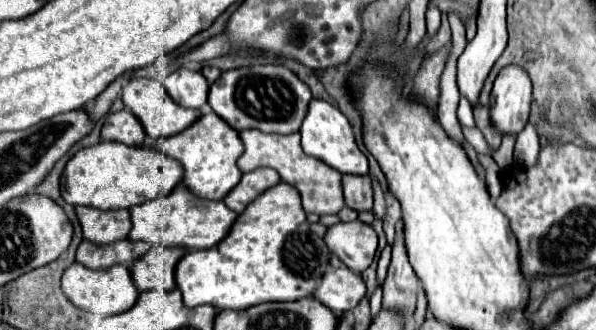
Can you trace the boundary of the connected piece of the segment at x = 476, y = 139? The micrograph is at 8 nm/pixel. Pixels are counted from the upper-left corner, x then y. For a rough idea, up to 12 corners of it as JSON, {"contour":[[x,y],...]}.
{"contour":[[461,126],[463,135],[477,153],[492,156],[478,128]]}

